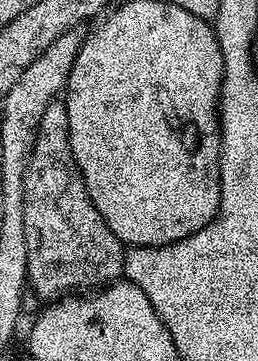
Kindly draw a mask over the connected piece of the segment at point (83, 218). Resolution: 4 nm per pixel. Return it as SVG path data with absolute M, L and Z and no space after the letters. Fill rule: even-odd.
M51 103L46 107L37 124L33 150L25 162L23 231L27 235L27 285L32 292L34 289L42 297L42 302L52 303L78 291L96 291L112 285L124 274L126 246L115 235L115 231L107 227L95 203L91 203L91 195L73 158L67 111L61 103Z

